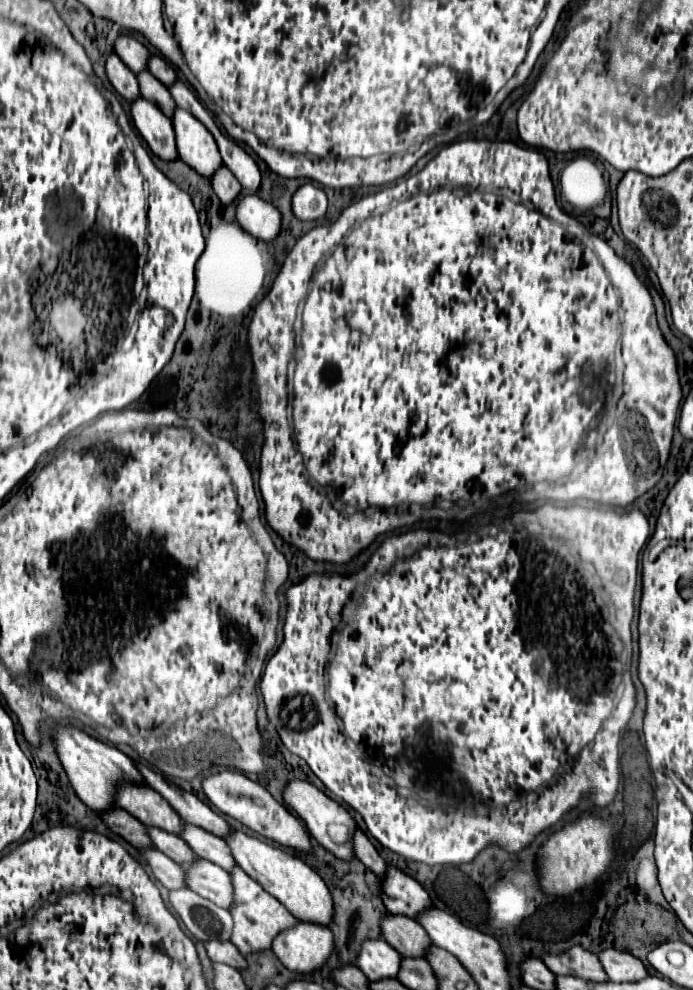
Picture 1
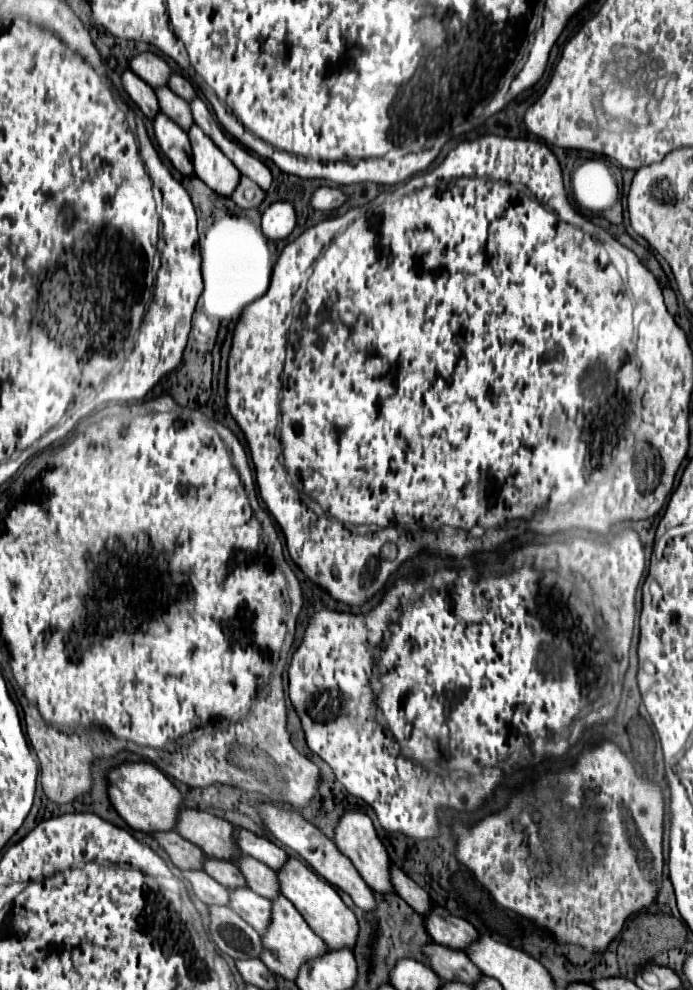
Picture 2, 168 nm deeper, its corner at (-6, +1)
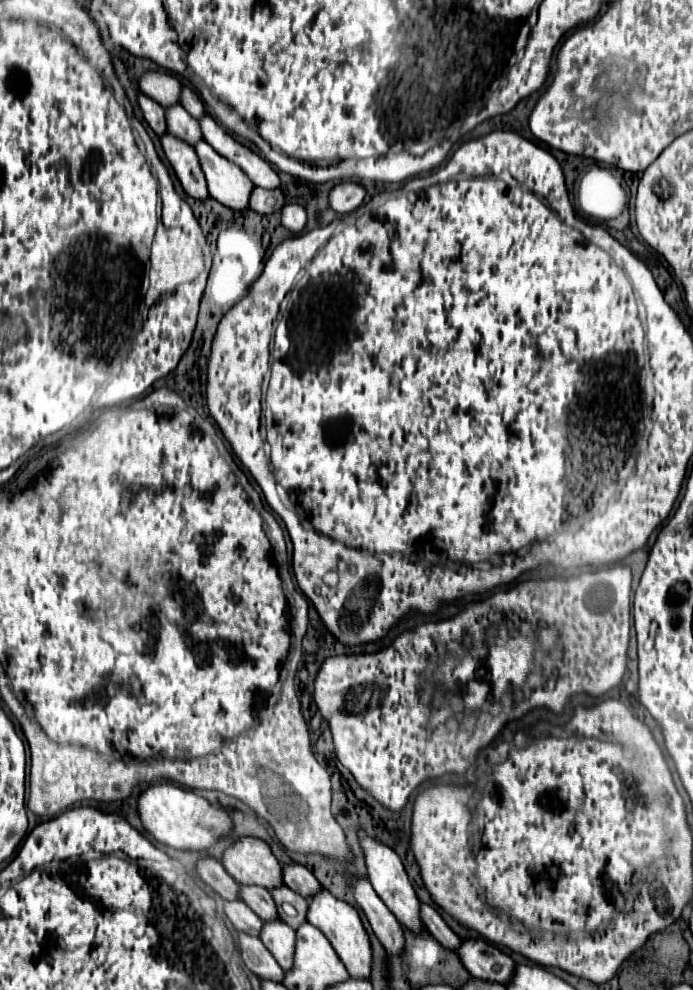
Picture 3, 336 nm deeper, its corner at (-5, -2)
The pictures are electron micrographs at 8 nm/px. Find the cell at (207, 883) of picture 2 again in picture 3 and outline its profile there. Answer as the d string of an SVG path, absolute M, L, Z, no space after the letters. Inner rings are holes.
M225 901L223 909L237 931L243 931L243 933L255 935L255 937L257 937L257 933L261 933L263 921L243 901Z

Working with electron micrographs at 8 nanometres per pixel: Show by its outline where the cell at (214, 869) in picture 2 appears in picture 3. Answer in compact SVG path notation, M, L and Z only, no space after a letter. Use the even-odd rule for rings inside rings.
M243 885L241 887L241 899L247 903L263 921L269 921L269 917L279 917L277 905L271 897L271 893L263 887L253 887L253 885Z

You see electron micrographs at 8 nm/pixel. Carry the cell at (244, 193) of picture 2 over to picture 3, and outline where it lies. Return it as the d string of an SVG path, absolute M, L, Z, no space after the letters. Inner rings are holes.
M255 187L253 193L251 193L251 201L249 201L249 207L261 215L269 215L269 213L275 213L275 211L281 211L283 205L285 205L285 199L283 199L283 191L281 189L275 189L275 191L265 191L261 187Z

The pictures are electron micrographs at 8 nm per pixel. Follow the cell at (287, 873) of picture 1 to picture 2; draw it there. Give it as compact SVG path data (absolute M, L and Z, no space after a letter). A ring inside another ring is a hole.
M288 858L282 868L276 870L276 878L280 884L280 892L296 906L296 910L304 916L308 926L332 948L342 948L348 946L352 948L356 942L358 934L358 922L354 912L342 902L340 894L330 886L322 876L312 872L302 860L298 858Z

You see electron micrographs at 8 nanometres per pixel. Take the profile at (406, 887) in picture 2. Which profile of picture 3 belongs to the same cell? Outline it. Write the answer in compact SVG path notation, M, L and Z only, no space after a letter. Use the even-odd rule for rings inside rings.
M421 905L421 917L425 921L425 927L429 929L429 933L441 943L441 947L449 949L449 951L457 951L461 947L461 937L457 937L441 919L441 915L429 907L429 905Z

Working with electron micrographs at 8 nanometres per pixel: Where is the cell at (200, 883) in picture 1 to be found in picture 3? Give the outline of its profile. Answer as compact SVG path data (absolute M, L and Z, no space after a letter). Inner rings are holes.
M265 921L261 931L263 945L271 951L271 955L279 961L283 969L293 965L293 945L295 945L295 929L291 929L283 921Z

